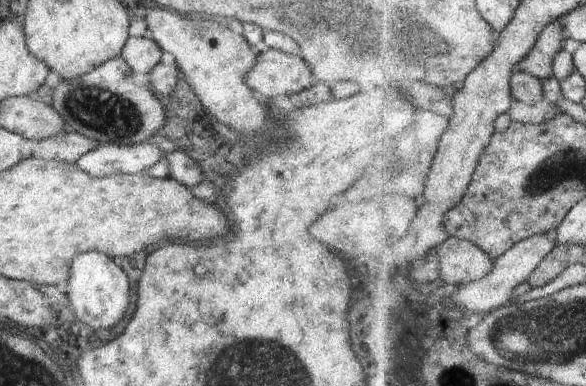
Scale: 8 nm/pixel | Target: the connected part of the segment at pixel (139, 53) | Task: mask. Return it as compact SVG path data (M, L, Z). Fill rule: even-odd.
M128 35L120 55L132 72L149 74L161 62L162 54L162 48L154 40Z

